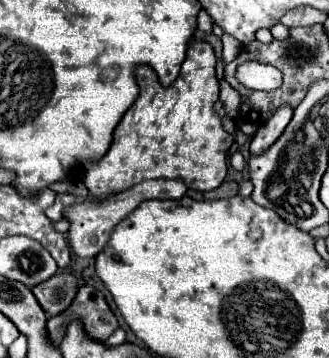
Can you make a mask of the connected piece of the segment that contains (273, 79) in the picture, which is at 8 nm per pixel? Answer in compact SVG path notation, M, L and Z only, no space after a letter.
M243 62L237 66L237 80L253 90L275 90L281 84L281 72L263 62Z

